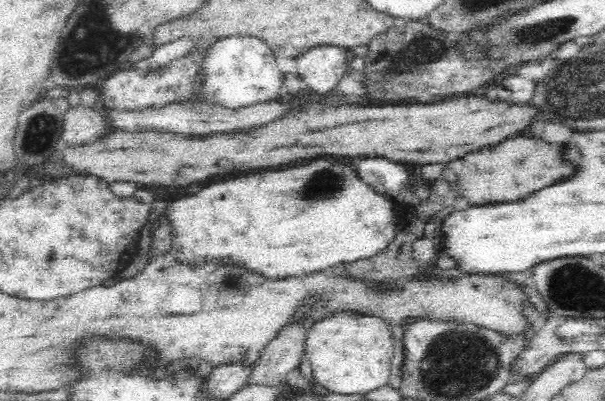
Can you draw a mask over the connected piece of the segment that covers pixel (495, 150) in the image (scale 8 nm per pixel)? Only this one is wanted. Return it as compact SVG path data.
M520 134L508 136L498 144L490 144L464 156L455 189L474 206L524 200L536 190L572 178L580 171L577 164L568 156L562 158L562 144L544 142L541 138L524 138Z

